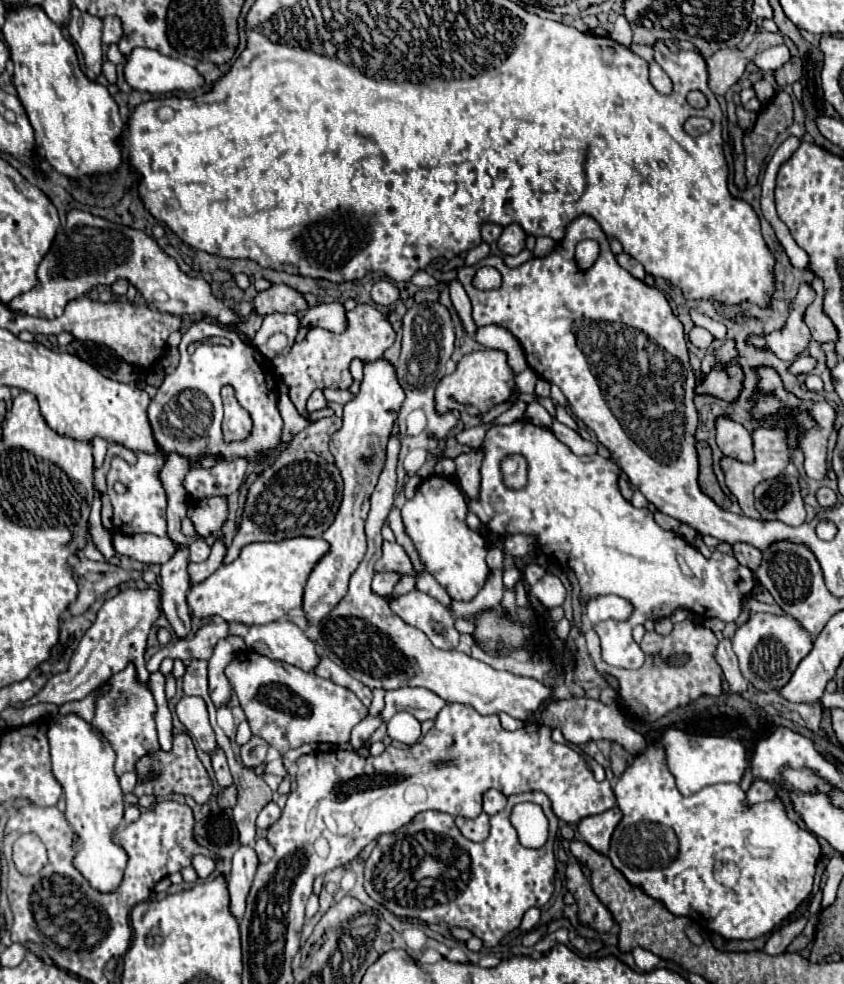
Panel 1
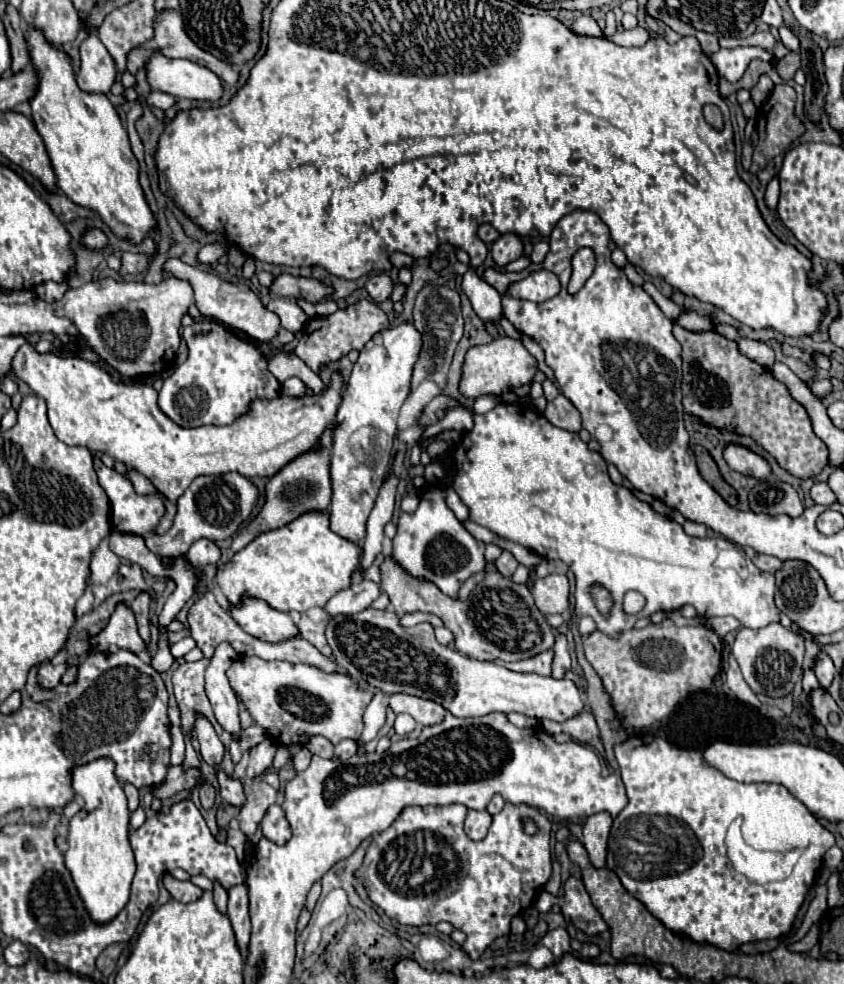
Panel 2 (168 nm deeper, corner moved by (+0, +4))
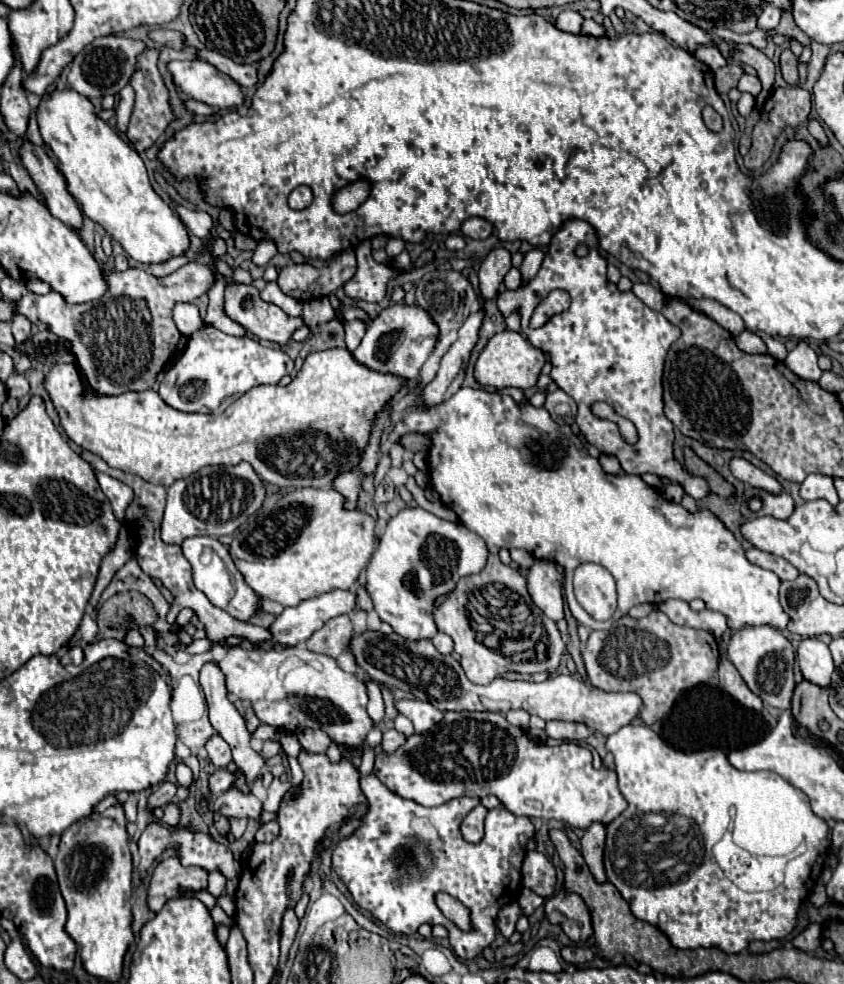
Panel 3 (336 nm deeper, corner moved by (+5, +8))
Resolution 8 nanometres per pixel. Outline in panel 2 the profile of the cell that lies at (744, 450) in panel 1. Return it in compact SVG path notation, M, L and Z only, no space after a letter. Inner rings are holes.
M728 444L726 450L724 450L724 460L728 462L728 466L732 470L742 472L746 476L754 476L758 480L762 480L770 474L768 462L760 454L748 450L740 444Z

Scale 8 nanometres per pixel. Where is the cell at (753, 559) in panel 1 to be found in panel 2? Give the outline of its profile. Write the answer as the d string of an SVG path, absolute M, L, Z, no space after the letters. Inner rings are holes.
M746 548L746 554L750 556L750 560L760 568L760 570L766 570L766 572L774 572L778 570L778 566L782 566L782 560L774 558L774 556L768 556L768 554L760 554L752 548Z

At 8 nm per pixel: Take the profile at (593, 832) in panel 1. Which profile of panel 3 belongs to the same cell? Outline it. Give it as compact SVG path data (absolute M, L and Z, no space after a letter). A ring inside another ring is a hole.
M595 822L585 830L585 836L581 838L581 854L593 874L593 878L603 884L607 882L605 868L603 868L603 848L605 848L605 826Z

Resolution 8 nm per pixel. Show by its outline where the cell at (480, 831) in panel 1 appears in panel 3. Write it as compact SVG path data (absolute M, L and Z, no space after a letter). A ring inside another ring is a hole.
M479 804L477 808L473 808L467 816L465 816L465 820L463 820L463 824L461 824L461 832L463 832L463 838L467 840L467 842L479 842L481 838L483 838L483 834L485 834L485 830L483 830L483 820L485 820L485 816L487 816L487 808L483 806L483 804Z

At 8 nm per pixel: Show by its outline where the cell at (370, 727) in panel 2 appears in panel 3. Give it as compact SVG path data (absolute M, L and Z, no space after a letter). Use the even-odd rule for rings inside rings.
M365 744L363 746L363 762L359 766L359 780L361 780L361 790L367 798L367 814L361 818L361 826L345 840L341 840L333 848L333 870L339 874L347 890L351 892L355 904L367 912L371 912L381 924L391 928L397 934L415 934L421 924L441 924L449 932L449 942L453 952L461 960L473 960L495 940L495 918L501 906L517 900L519 888L521 888L521 864L527 854L527 840L535 836L533 824L525 816L515 816L507 808L493 808L488 812L485 822L485 838L477 844L469 844L463 840L459 826L461 820L477 806L477 798L461 796L453 798L435 806L435 808L425 808L419 806L413 800L405 800L399 794L391 792L375 774L373 774L373 760L375 754L373 750ZM437 892L447 892L453 898L457 898L461 904L465 904L471 910L471 918L475 924L475 930L469 934L457 930L453 922L449 922L441 910L437 910L437 904L433 902Z

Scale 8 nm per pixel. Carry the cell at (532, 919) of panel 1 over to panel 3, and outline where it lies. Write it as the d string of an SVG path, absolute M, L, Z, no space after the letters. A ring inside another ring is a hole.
M513 902L513 904L507 904L499 910L497 914L497 928L503 936L511 936L515 932L515 924L517 920L523 916L523 910L519 906L519 902Z

